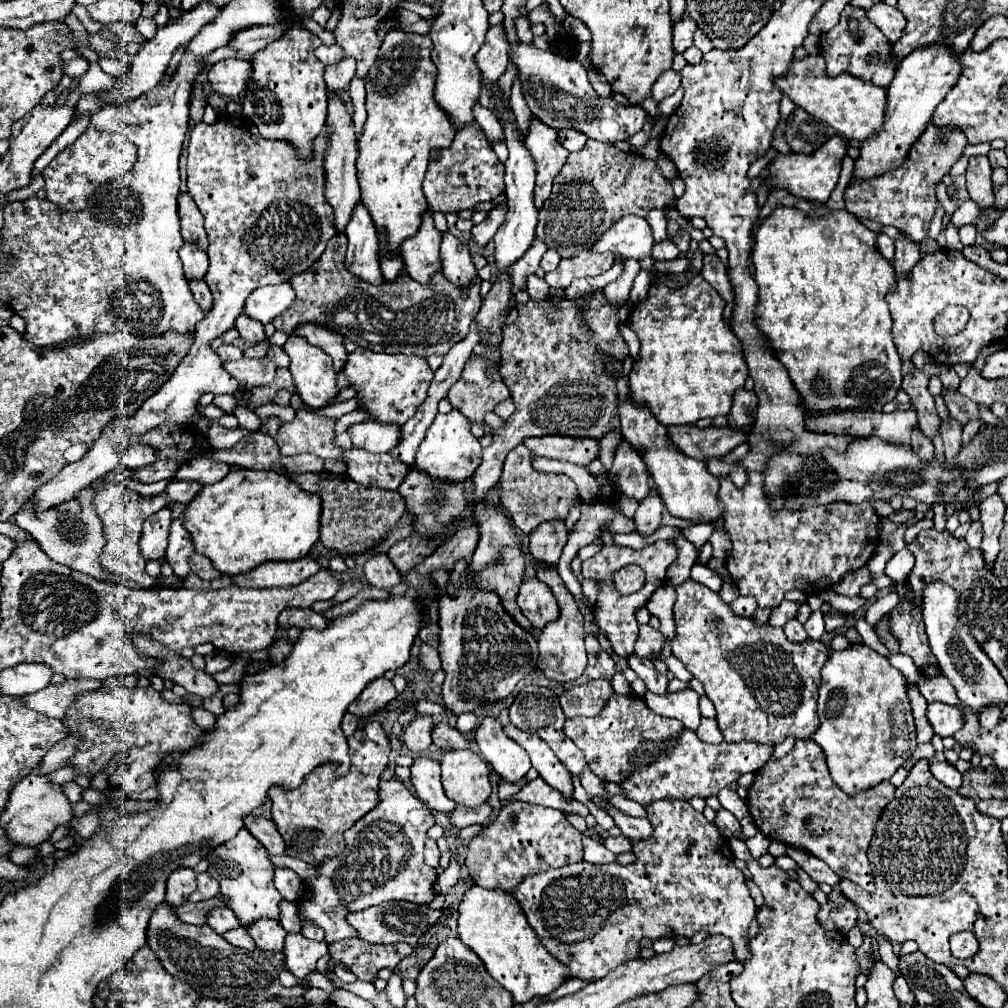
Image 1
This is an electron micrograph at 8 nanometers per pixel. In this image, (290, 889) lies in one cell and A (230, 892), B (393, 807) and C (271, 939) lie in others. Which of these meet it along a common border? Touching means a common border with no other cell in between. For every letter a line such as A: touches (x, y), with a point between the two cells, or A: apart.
A: touches (275, 885)
B: touches (303, 892)
C: apart

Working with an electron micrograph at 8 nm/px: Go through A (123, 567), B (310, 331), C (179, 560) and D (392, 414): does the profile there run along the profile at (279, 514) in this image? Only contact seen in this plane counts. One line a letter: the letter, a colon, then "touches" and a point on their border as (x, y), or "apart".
A: touches (195, 494)
B: apart
C: touches (188, 534)
D: apart

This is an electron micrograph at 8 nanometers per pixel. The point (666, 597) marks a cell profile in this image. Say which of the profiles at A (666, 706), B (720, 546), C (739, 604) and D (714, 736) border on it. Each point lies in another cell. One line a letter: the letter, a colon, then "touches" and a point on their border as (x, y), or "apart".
A: apart
B: apart
C: apart
D: apart

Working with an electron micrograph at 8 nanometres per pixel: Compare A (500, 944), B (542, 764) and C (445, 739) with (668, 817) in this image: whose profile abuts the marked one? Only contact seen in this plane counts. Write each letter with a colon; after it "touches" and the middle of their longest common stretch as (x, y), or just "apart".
A: touches (551, 953)
B: apart
C: apart

